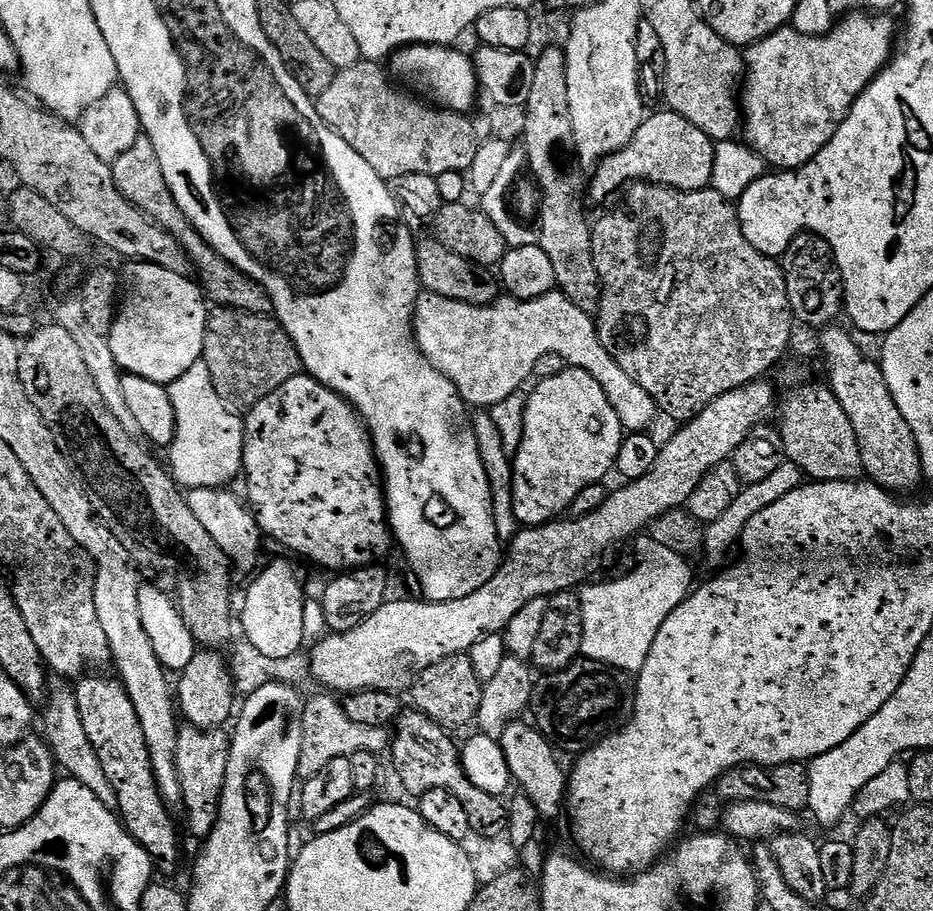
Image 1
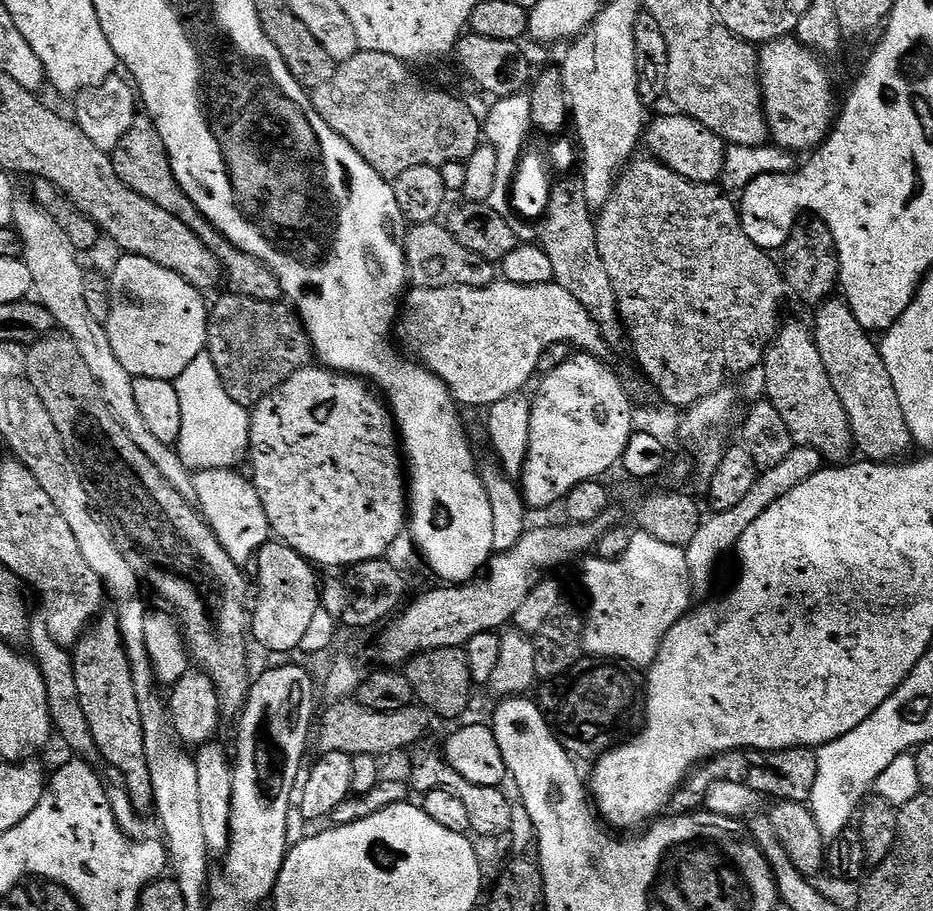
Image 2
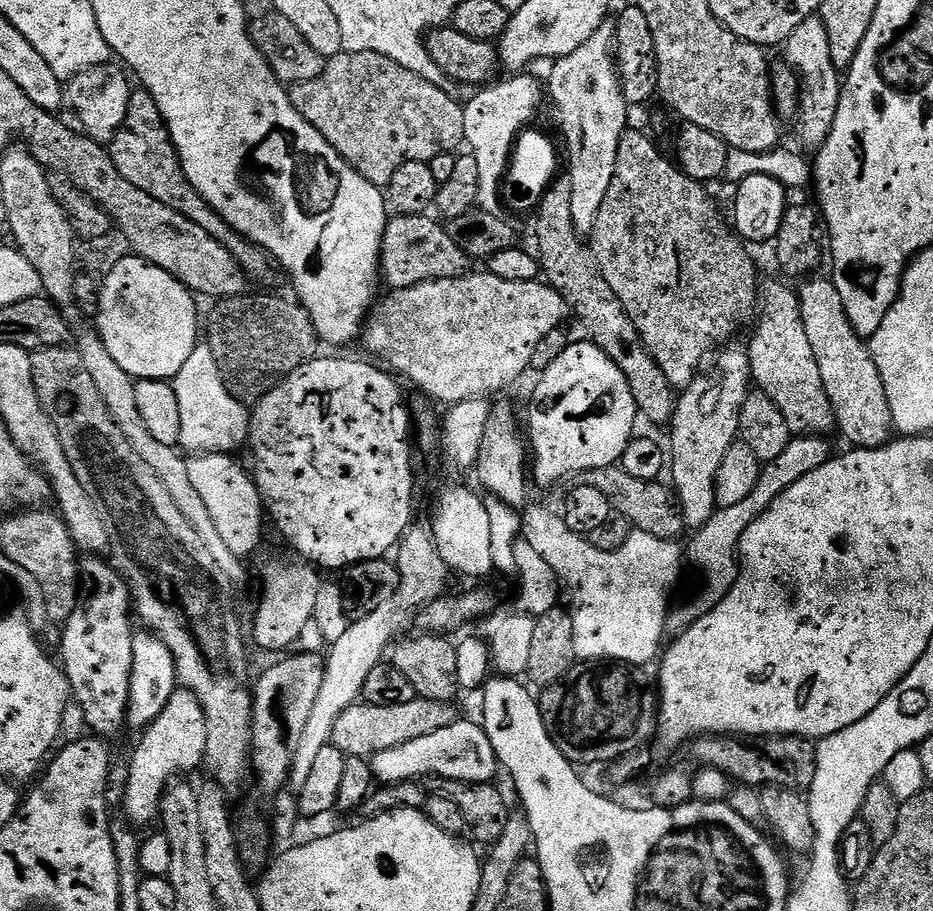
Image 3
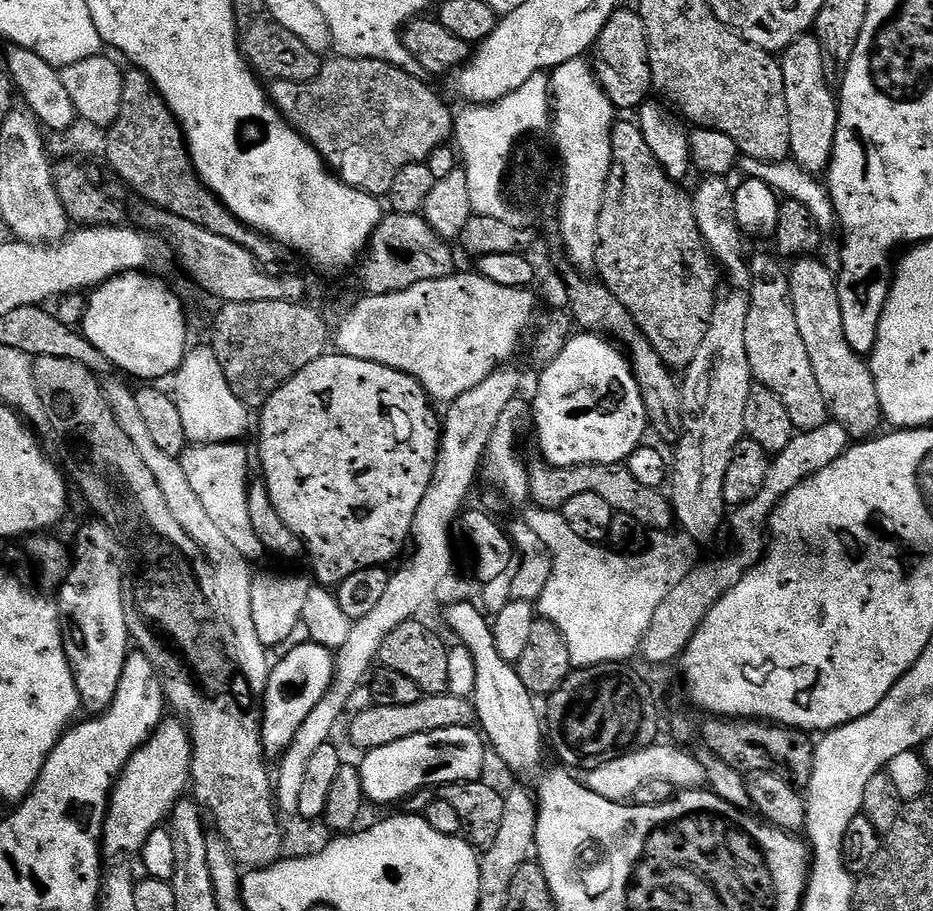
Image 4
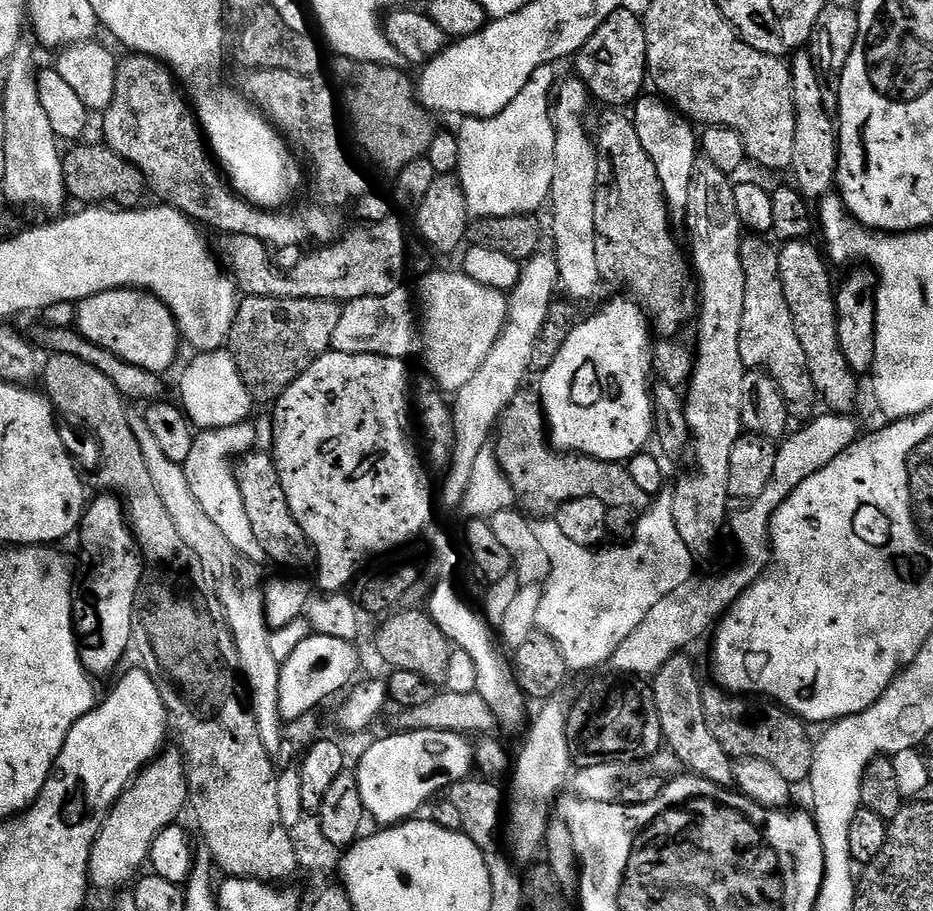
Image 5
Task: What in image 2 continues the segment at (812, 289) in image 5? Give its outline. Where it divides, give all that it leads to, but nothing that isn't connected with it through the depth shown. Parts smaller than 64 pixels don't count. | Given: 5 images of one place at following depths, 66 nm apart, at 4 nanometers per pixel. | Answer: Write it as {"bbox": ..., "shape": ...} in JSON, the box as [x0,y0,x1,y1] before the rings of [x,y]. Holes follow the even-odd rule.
{"bbox":[810,298,914,464],"shape":[[[829,298],[815,312],[816,325],[810,328],[812,338],[818,346],[818,354],[822,354],[822,366],[826,366],[826,374],[830,374],[830,382],[842,400],[842,410],[846,410],[846,418],[850,418],[855,451],[860,452],[863,459],[875,460],[878,464],[907,457],[911,453],[908,451],[914,448],[914,441],[877,341],[860,325],[858,318],[854,318],[843,298]]]}

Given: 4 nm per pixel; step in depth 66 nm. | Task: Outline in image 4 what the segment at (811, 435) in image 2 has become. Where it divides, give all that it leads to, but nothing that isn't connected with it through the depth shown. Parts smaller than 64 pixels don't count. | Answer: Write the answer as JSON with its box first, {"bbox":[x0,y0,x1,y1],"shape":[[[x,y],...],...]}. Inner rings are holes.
{"bbox":[746,255,830,432],"shape":[[[775,255],[772,256],[756,256],[750,260],[752,285],[748,288],[750,310],[746,314],[746,358],[750,364],[753,381],[766,386],[766,390],[774,390],[774,394],[782,398],[782,406],[786,406],[790,422],[794,422],[796,432],[818,430],[818,426],[827,424],[830,420],[826,398],[822,398],[822,389],[818,386],[814,366],[810,363],[810,354],[806,354],[806,345],[802,343],[802,334],[798,331],[797,320],[794,319],[790,282],[785,265],[780,265],[781,261]]]}

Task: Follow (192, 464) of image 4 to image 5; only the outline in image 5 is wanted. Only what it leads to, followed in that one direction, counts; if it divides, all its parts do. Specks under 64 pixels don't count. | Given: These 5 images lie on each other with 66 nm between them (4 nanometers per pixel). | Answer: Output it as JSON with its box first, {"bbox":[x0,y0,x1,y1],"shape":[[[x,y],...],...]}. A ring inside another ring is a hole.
{"bbox":[183,422,260,554],"shape":[[[252,422],[225,428],[210,428],[201,431],[193,439],[190,454],[183,463],[186,478],[194,490],[194,498],[198,498],[210,522],[214,522],[214,526],[218,526],[218,530],[222,530],[222,534],[226,534],[226,538],[230,538],[230,542],[234,542],[238,550],[245,554],[259,553],[260,547],[258,538],[254,538],[250,517],[246,515],[246,506],[242,503],[242,492],[238,490],[233,461],[244,453],[253,451],[255,444],[252,443],[256,439],[258,439],[258,433],[255,423]]]}

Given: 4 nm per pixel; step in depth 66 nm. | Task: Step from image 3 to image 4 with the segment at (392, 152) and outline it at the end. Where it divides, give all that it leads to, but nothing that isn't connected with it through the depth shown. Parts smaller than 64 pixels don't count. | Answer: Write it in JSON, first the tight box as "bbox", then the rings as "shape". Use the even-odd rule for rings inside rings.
{"bbox":[270,56,454,198],"shape":[[[336,56],[328,58],[320,65],[320,73],[312,80],[306,82],[290,82],[289,80],[278,80],[271,85],[270,99],[280,113],[284,115],[285,120],[292,125],[296,131],[311,142],[312,145],[320,152],[325,161],[333,169],[339,170],[338,175],[345,184],[352,185],[353,188],[369,192],[377,198],[387,197],[390,186],[394,186],[394,178],[401,170],[411,164],[423,164],[430,158],[430,154],[434,154],[434,150],[445,147],[453,139],[454,136],[454,112],[453,109],[448,109],[448,104],[431,88],[428,84],[423,84],[425,81],[421,77],[414,74],[406,74],[406,70],[402,70],[393,64],[387,64],[385,60],[371,60],[370,58],[350,58],[349,56]]]}

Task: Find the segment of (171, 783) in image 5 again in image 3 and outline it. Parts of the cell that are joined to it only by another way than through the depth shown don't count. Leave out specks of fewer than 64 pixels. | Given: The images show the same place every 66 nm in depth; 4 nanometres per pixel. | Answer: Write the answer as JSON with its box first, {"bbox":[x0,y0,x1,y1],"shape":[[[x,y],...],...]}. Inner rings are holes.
{"bbox":[123,690,206,825],"shape":[[[177,690],[166,702],[162,714],[154,718],[143,729],[140,741],[132,752],[132,761],[126,773],[123,815],[133,825],[148,824],[160,815],[160,800],[168,785],[173,783],[183,772],[192,772],[204,764],[206,754],[206,714],[193,692]]]}

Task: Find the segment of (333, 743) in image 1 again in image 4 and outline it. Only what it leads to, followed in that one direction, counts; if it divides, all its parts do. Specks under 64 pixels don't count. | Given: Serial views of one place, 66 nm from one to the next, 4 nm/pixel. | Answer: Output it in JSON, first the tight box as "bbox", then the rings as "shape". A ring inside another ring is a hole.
{"bbox":[348,695,477,750],"shape":[[[421,695],[414,706],[371,706],[352,720],[348,732],[360,750],[390,746],[390,742],[402,742],[402,738],[414,738],[414,734],[430,734],[430,730],[446,730],[454,726],[473,727],[477,723],[475,703],[467,696]]]}

